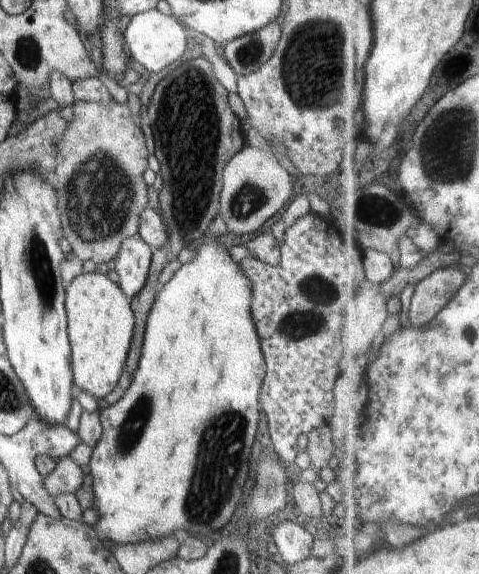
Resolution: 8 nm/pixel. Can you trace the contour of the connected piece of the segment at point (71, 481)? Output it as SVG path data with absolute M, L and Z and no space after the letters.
M67 456L57 459L55 469L43 477L43 487L51 498L76 494L84 477L81 466L71 456Z

